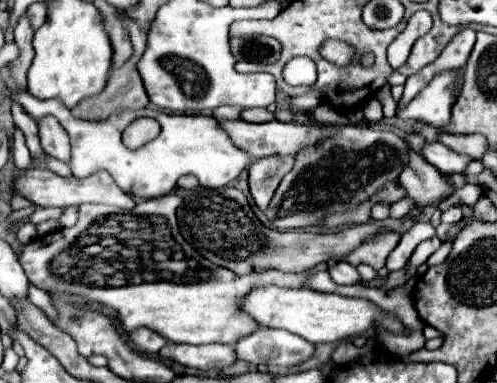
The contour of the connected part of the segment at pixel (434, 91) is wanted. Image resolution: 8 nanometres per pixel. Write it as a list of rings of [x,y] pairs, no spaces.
[[[447,69],[437,73],[427,87],[421,89],[421,93],[405,107],[405,111],[399,111],[397,115],[403,119],[415,119],[415,121],[427,121],[435,127],[441,127],[449,121],[451,105],[455,103],[455,91],[457,91],[457,75],[461,69]]]

